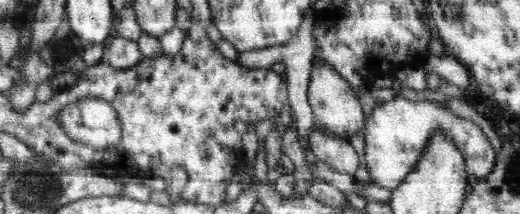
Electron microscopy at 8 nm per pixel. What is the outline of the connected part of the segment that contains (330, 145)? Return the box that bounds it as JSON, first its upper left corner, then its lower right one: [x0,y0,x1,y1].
[308,130,360,177]

